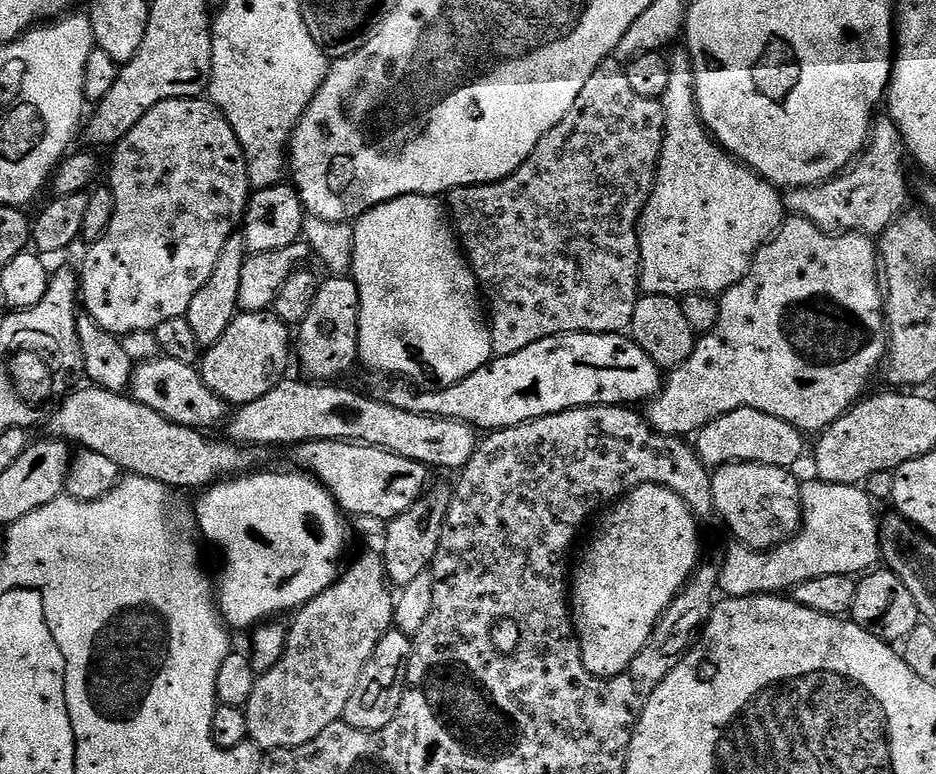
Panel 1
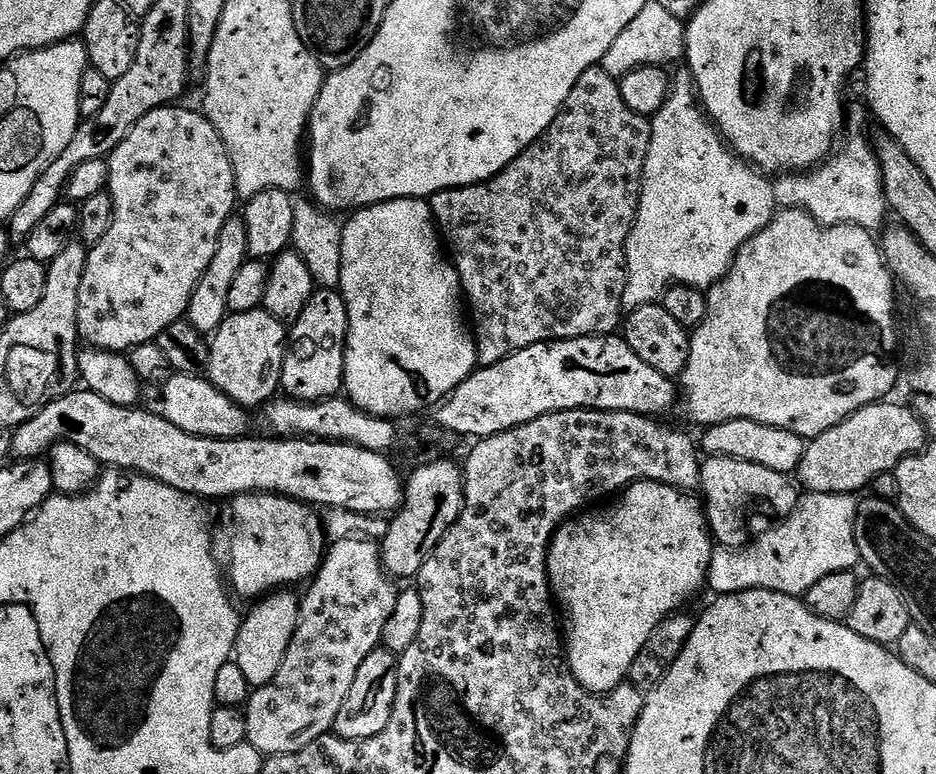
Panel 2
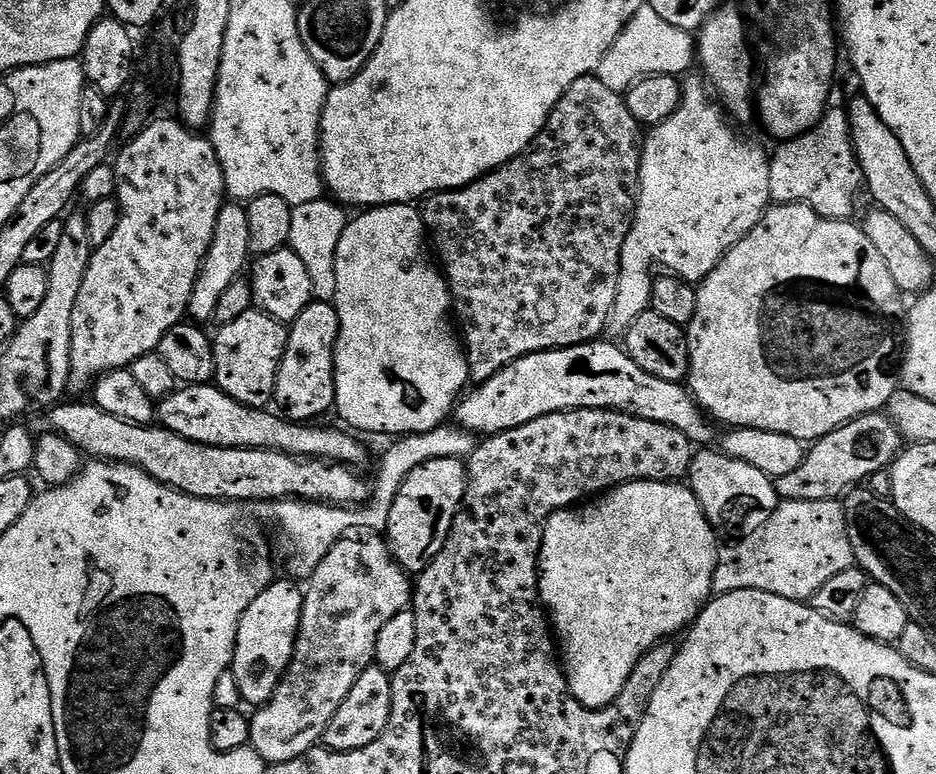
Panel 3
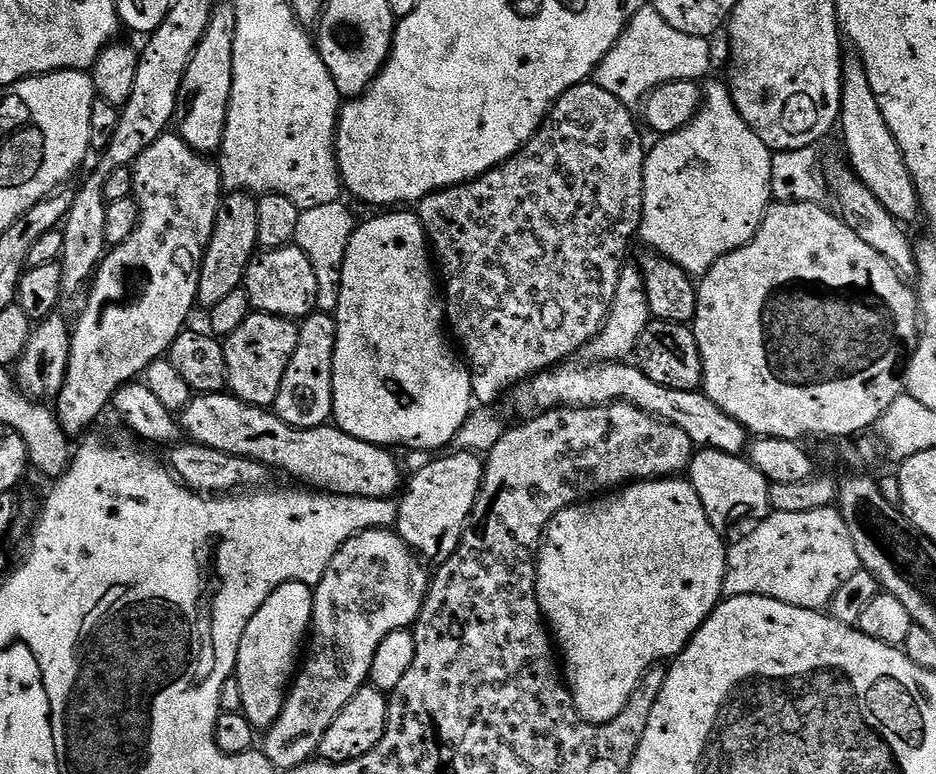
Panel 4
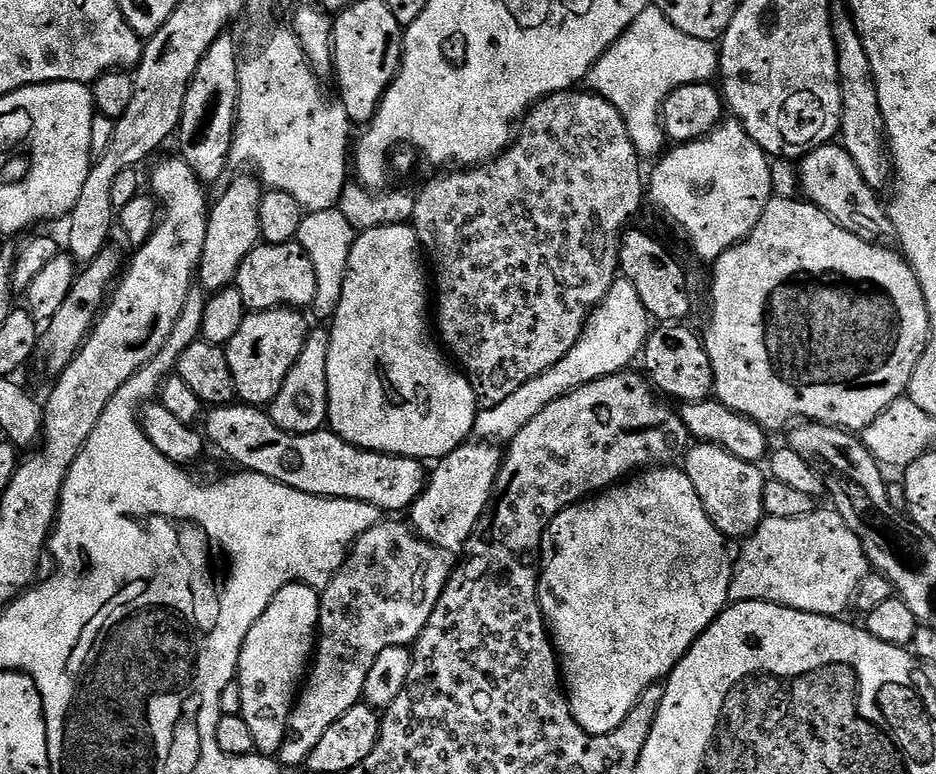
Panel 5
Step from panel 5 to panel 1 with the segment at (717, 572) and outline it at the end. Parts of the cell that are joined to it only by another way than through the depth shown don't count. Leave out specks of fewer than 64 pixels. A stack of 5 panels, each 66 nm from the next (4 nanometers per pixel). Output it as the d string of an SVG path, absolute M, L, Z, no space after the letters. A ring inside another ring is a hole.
M643 484L627 496L620 497L611 509L612 521L601 530L596 536L596 541L588 548L588 553L584 556L584 561L580 564L580 569L575 569L574 579L570 584L570 607L572 610L572 619L576 625L576 634L580 637L580 653L582 662L586 670L597 678L611 678L614 676L623 676L624 671L634 662L634 658L647 646L648 641L652 639L652 631L656 629L656 623L664 617L664 612L675 602L676 597L684 591L692 573L696 571L701 563L700 557L700 532L696 529L698 524L697 517L692 515L692 509L688 507L687 502L678 494L674 494L668 488L661 484Z

